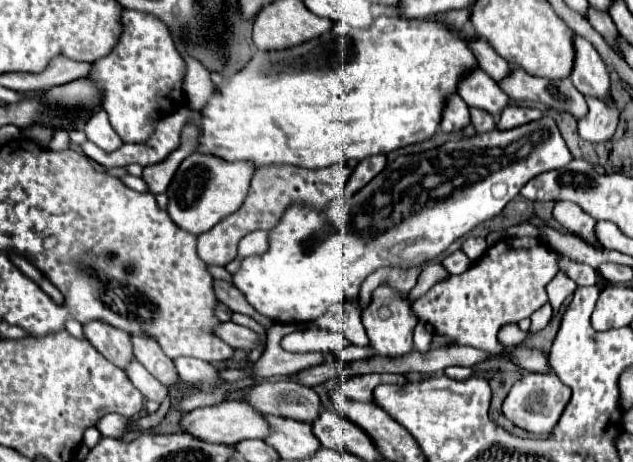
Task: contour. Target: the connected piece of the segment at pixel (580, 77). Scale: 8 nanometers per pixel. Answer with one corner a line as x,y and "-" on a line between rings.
576,36
574,46
576,46
576,62
570,74
570,80
574,82
574,86
584,96
596,96
606,102
614,102
608,66
602,62
600,54
582,36

